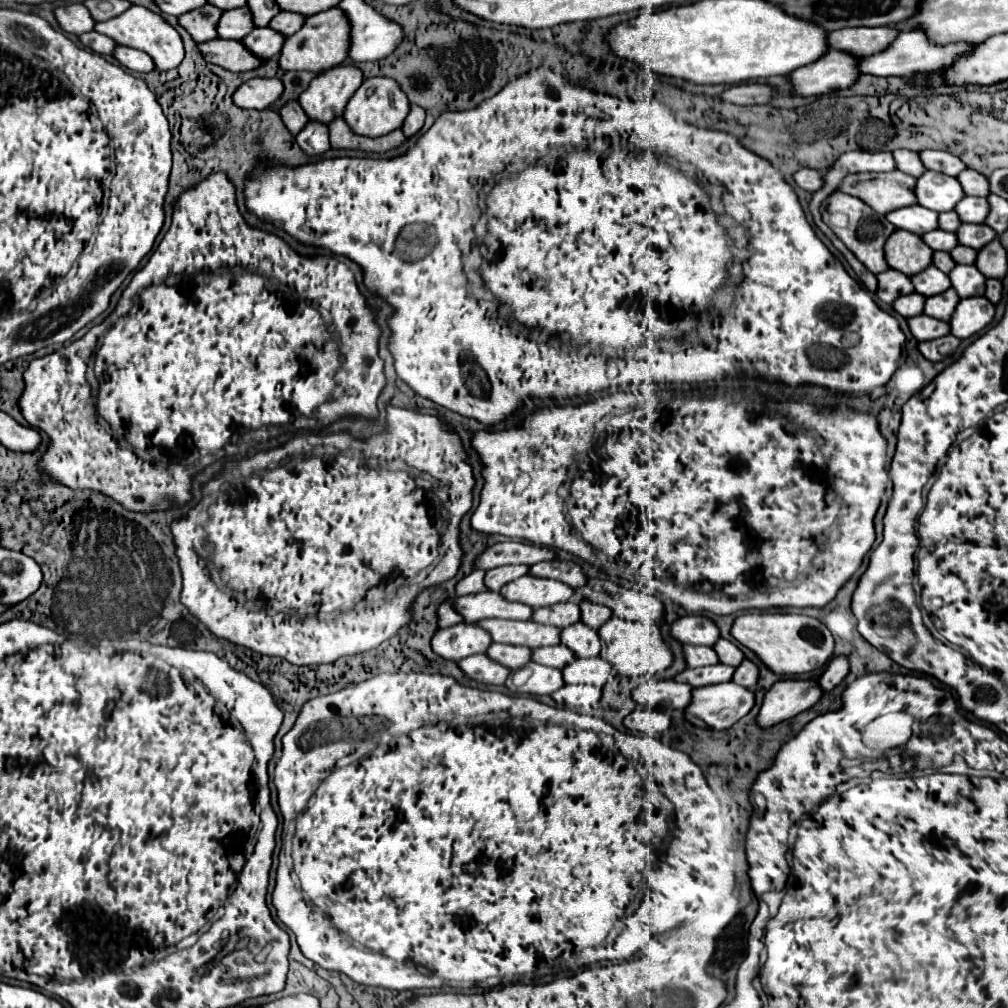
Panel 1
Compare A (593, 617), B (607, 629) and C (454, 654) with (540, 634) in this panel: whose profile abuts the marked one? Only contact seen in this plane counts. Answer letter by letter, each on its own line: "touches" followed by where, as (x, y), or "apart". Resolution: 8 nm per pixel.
A: apart
B: apart
C: touches (484, 630)

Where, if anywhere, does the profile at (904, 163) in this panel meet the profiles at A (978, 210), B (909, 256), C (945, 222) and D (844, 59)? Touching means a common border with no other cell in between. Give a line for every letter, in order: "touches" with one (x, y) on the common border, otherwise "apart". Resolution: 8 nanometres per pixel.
A: apart
B: apart
C: apart
D: apart

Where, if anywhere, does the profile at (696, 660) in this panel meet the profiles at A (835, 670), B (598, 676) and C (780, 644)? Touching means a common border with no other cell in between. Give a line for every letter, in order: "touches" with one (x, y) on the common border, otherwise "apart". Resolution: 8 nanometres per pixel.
A: apart
B: apart
C: apart

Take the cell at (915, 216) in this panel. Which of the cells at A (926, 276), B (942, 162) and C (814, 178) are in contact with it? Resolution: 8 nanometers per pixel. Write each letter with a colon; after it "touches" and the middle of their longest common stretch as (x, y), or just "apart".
A: apart
B: apart
C: apart

